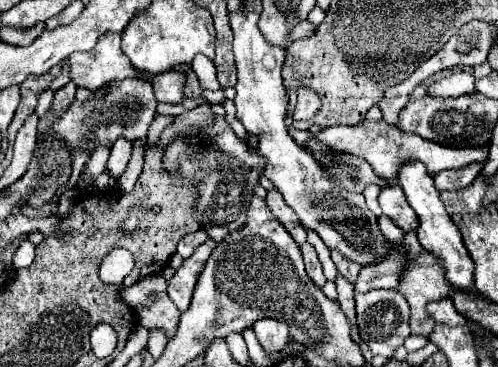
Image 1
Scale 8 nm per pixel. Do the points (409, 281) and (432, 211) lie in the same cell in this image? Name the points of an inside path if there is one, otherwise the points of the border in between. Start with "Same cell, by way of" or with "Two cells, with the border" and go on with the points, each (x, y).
Two cells, with the border (416, 230), (421, 247), (443, 262), (444, 276), (451, 283), (451, 287)

